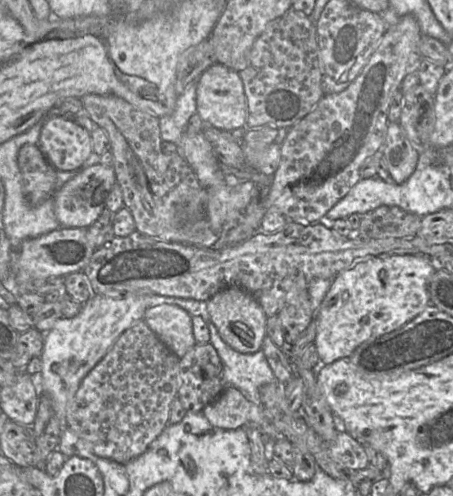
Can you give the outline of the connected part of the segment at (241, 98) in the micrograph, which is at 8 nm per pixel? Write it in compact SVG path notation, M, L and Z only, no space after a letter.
M215 63L199 77L197 87L197 114L204 124L232 132L245 127L248 107L242 79L238 72Z

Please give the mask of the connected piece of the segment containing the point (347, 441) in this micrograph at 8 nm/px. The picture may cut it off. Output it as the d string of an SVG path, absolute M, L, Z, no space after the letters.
M338 431L333 440L326 441L329 456L348 469L364 469L369 466L364 444L345 431Z

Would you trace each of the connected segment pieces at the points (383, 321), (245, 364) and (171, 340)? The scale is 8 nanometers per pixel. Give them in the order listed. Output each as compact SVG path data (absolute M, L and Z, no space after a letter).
M393 255L374 256L337 274L315 313L317 326L315 344L321 364L348 358L363 342L395 331L421 314L430 304L429 284L435 271L429 257Z
M203 310L203 317L210 332L209 343L217 351L223 364L223 379L226 387L235 387L252 403L261 405L260 388L277 382L265 354L259 350L255 353L240 353L227 345Z
M173 304L148 307L143 321L179 359L191 349L196 341L192 329L192 316Z

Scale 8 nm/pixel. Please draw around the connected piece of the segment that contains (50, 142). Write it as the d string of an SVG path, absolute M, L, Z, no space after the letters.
M62 117L51 118L43 125L38 146L57 171L79 169L93 152L91 133Z

